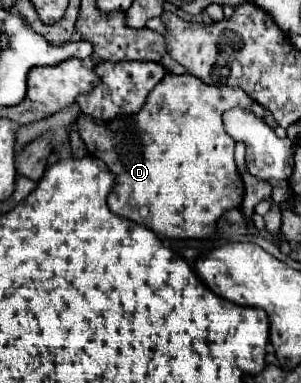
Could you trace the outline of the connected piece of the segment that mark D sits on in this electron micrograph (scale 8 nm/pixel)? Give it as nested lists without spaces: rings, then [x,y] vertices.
[[[167,75],[147,95],[145,105],[133,117],[117,117],[99,125],[89,115],[77,119],[77,129],[89,153],[107,163],[117,175],[117,185],[109,197],[109,209],[155,233],[173,239],[203,239],[217,231],[217,221],[225,211],[241,205],[245,195],[243,179],[233,159],[235,141],[225,133],[221,115],[236,107],[250,111],[253,99],[243,89],[209,87],[191,75]]]

